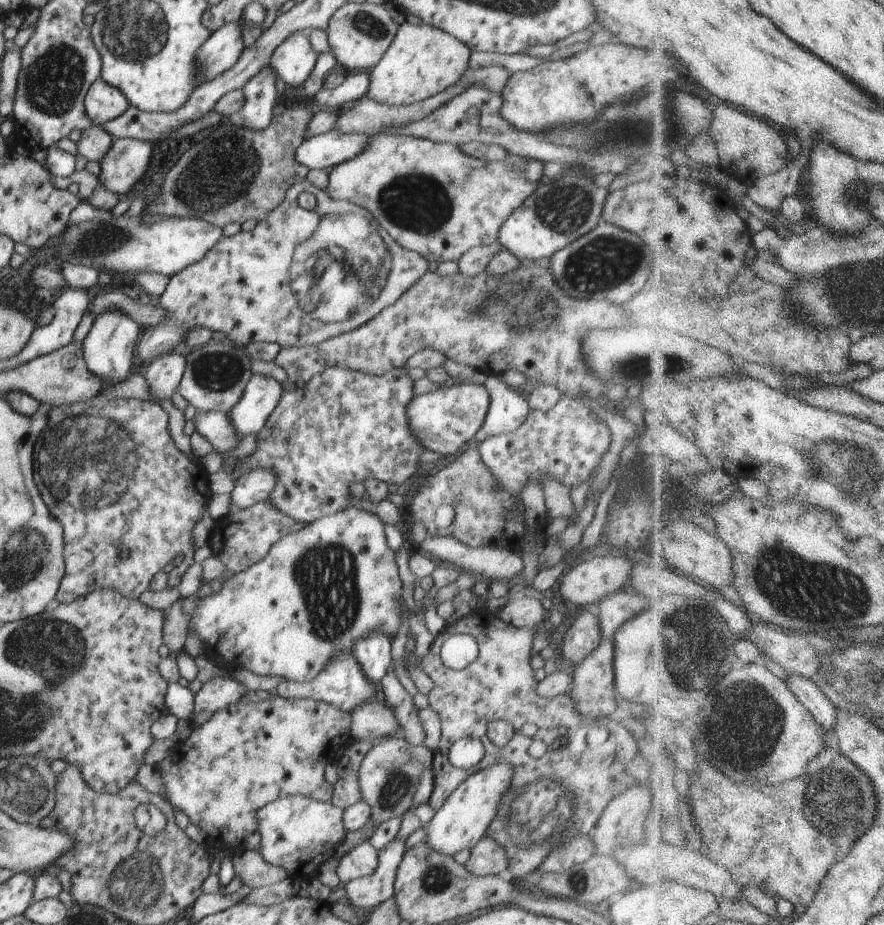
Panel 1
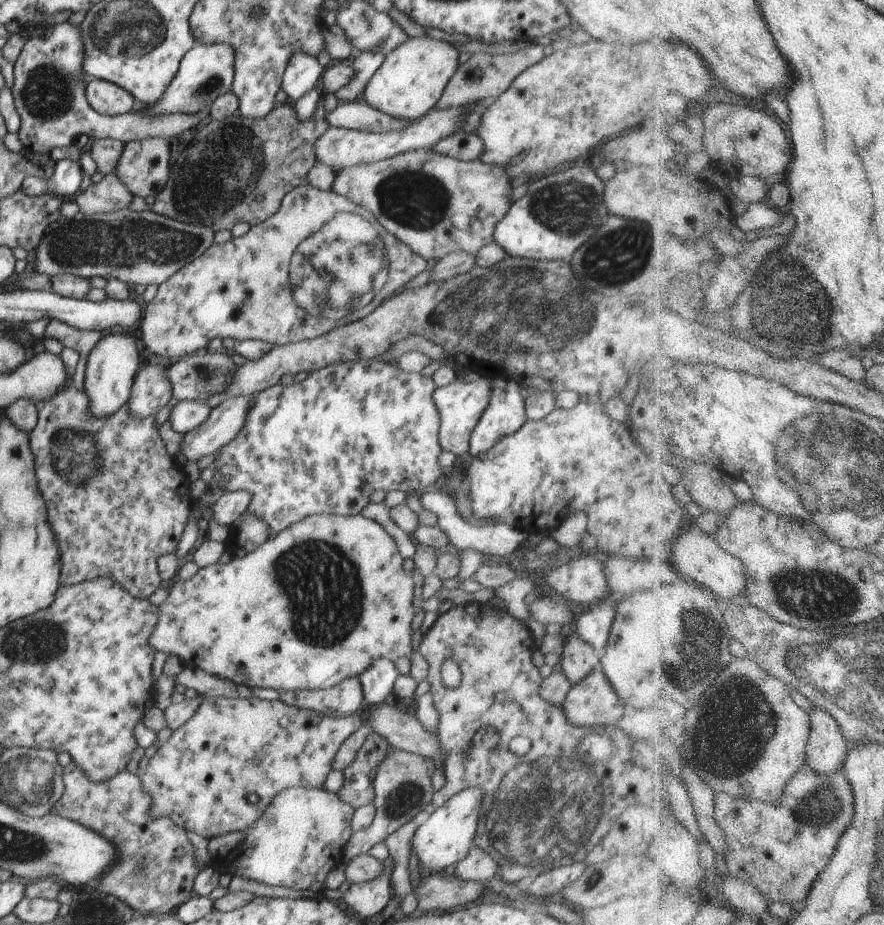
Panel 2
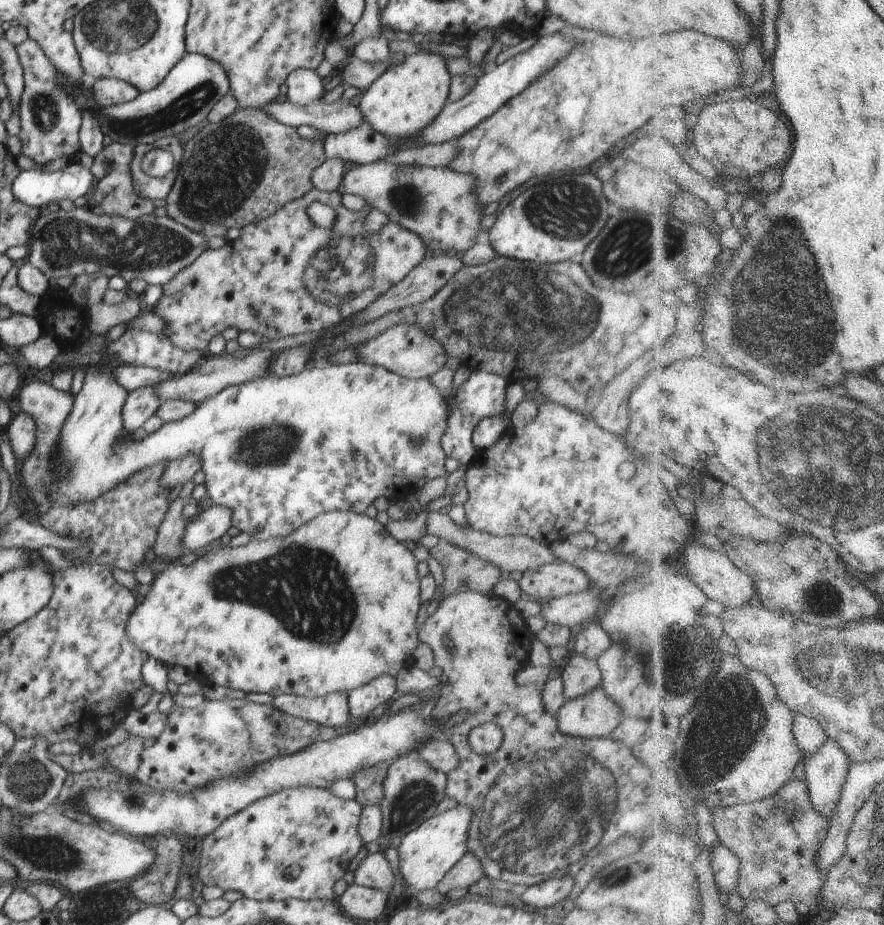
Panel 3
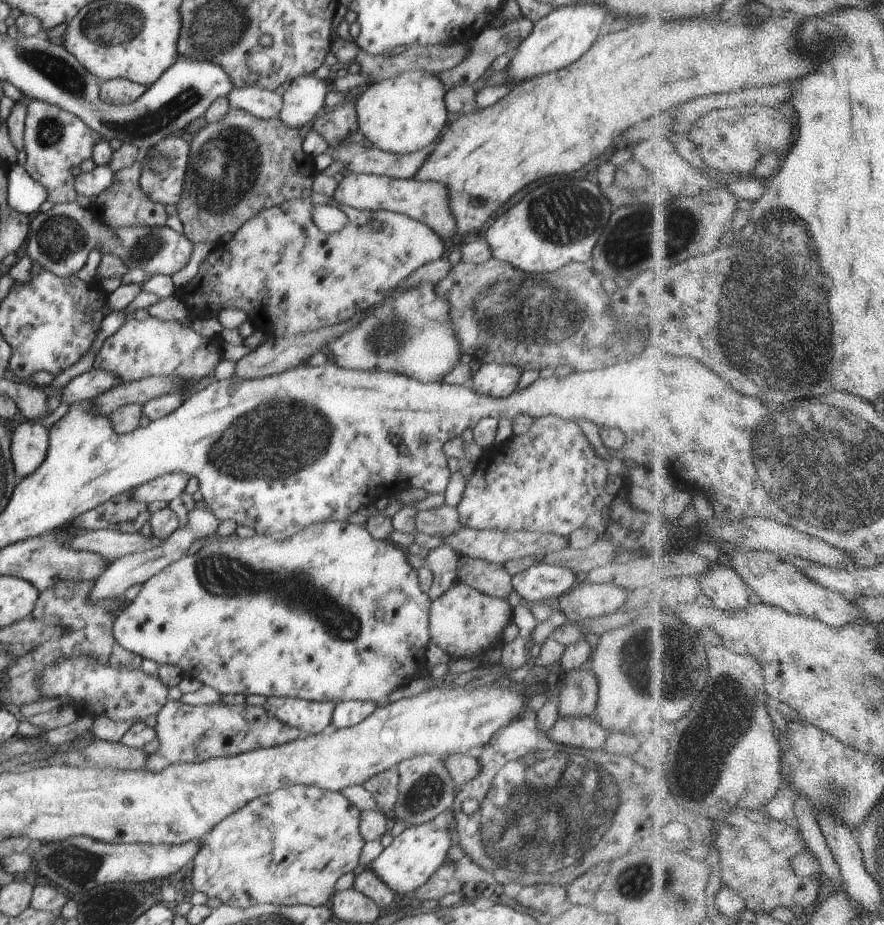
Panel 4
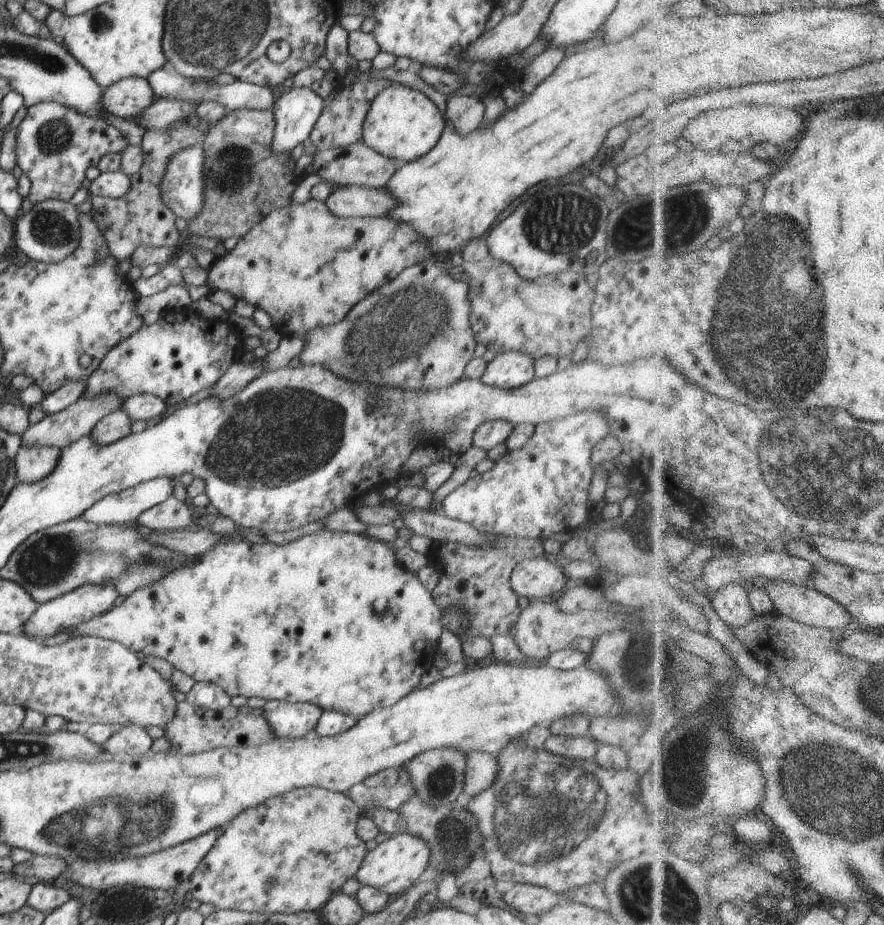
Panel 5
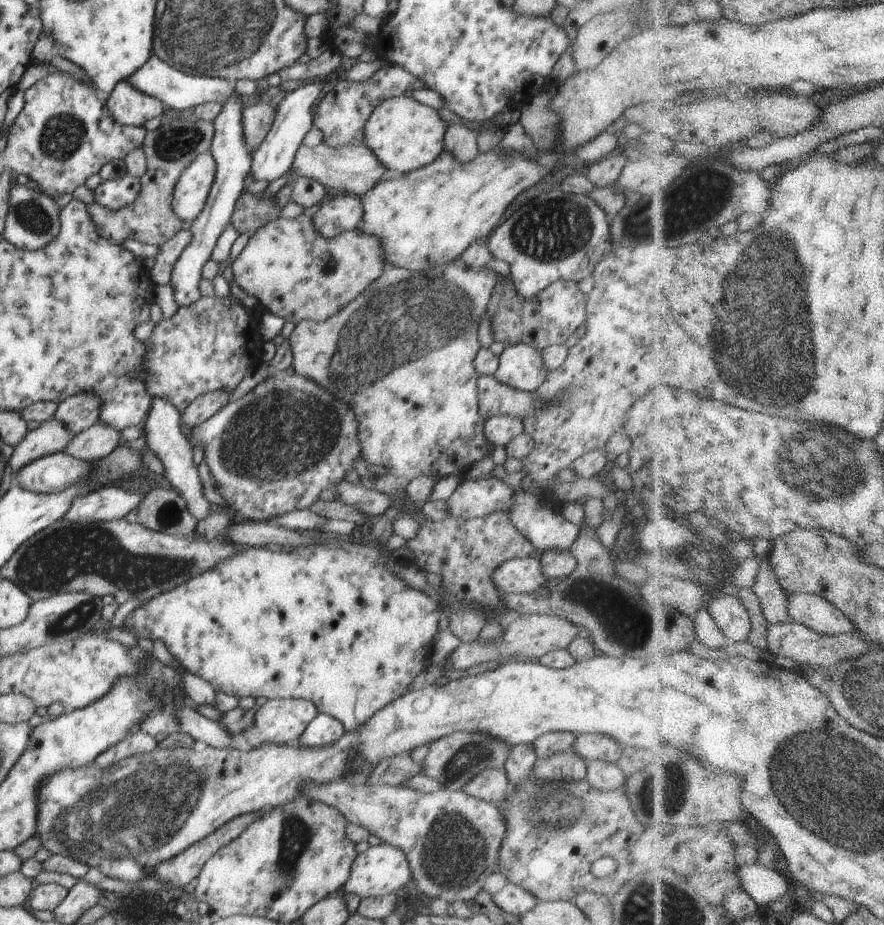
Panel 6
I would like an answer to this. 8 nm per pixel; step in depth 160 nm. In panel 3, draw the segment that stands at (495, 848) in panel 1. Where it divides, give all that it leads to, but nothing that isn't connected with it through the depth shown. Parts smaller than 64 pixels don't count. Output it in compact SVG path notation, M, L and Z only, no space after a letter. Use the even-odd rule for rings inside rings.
M470 852L464 856L438 882L436 889L443 895L455 888L468 888L484 876L481 860Z

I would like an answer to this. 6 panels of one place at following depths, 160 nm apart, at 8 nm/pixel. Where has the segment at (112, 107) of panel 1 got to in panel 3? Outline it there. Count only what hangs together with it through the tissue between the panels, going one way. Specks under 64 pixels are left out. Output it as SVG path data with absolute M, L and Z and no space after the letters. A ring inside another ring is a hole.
M110 77L90 81L90 88L100 108L130 102L140 94L130 83Z

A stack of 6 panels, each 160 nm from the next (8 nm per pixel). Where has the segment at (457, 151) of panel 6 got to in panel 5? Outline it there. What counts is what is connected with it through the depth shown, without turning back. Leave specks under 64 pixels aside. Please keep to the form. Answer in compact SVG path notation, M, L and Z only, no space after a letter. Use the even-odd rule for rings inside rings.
M458 93L448 96L446 117L461 135L472 132L484 118L482 98Z

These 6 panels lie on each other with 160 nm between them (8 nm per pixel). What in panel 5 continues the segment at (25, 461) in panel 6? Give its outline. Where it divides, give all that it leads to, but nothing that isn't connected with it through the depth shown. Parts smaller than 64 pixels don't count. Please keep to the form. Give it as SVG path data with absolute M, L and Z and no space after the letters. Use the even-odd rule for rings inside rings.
M106 393L103 396L82 397L68 408L60 412L52 413L36 424L29 425L23 432L21 444L27 447L51 446L61 450L71 442L77 441L83 436L90 435L93 428L111 412L123 408L126 399L118 393Z

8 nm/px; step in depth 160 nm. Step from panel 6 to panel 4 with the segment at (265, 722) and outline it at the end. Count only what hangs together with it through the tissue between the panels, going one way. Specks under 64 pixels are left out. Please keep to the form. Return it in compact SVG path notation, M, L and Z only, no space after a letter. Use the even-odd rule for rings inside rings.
M268 697L266 712L293 726L303 736L315 735L330 729L331 718L336 704L332 701L307 701L296 697Z

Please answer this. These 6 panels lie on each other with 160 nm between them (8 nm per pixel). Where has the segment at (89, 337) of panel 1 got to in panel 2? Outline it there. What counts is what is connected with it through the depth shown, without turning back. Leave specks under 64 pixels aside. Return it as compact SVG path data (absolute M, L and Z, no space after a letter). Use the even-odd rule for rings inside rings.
M128 332L106 333L88 353L84 388L89 398L89 413L93 417L109 417L131 397L131 388L138 372L140 354L136 338Z

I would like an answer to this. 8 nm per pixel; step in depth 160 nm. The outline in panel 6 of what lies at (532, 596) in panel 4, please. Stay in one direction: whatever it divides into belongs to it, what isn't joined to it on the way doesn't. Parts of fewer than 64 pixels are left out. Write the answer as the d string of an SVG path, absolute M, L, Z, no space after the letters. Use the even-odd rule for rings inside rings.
M539 556L516 557L503 562L492 575L502 593L533 593L546 584Z

